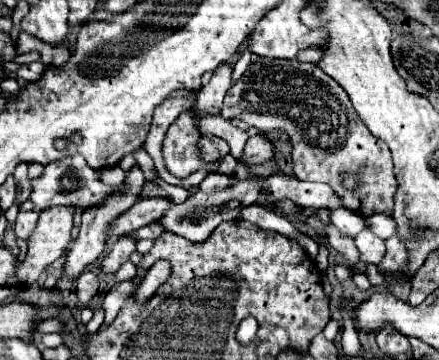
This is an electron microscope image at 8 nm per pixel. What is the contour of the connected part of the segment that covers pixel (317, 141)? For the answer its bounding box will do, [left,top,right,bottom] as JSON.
[221,57,397,217]

